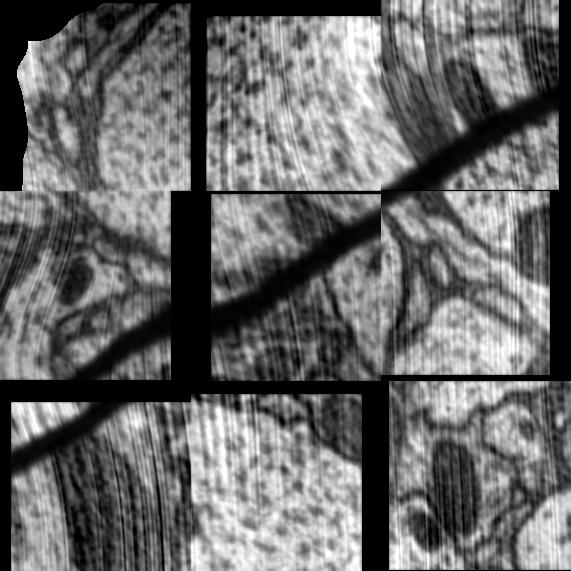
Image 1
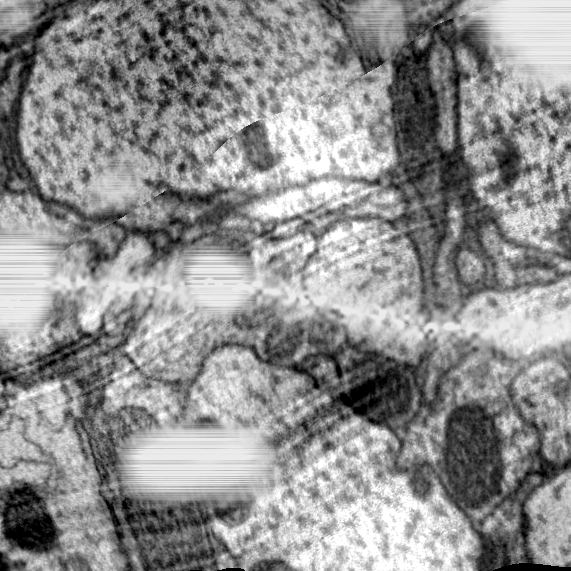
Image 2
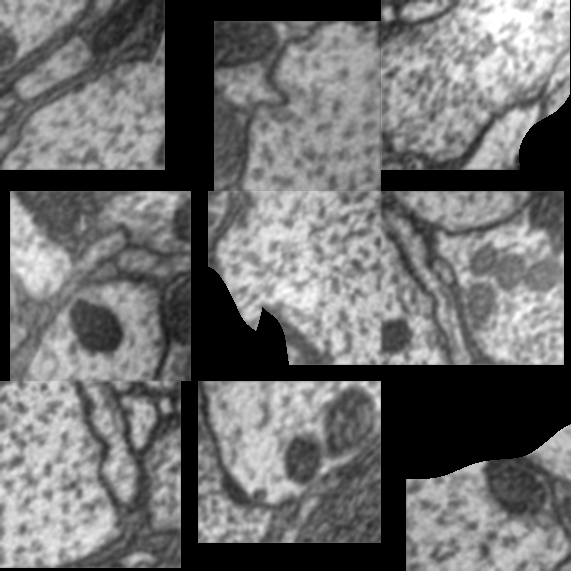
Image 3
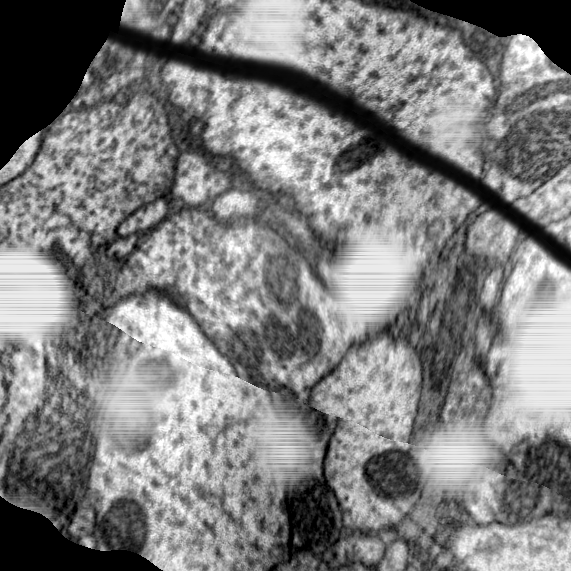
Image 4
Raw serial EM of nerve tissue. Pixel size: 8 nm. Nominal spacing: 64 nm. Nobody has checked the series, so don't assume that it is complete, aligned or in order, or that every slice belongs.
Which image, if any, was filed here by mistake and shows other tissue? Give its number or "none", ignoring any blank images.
none

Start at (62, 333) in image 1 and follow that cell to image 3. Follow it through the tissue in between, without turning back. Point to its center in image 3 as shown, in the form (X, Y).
(418, 9)

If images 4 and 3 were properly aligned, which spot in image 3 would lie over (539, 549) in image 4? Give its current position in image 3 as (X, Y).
(567, 454)

